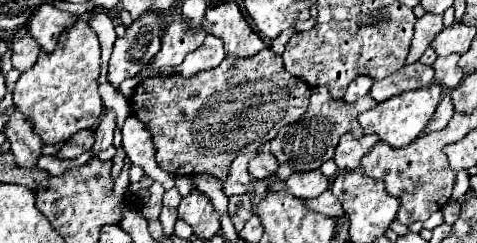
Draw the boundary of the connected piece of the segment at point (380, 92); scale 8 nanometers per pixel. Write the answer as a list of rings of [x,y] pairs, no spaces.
[[[417,61],[413,65],[403,65],[395,75],[385,77],[383,81],[375,81],[369,95],[379,103],[379,101],[395,97],[407,89],[427,87],[431,81],[433,81],[431,67]]]

